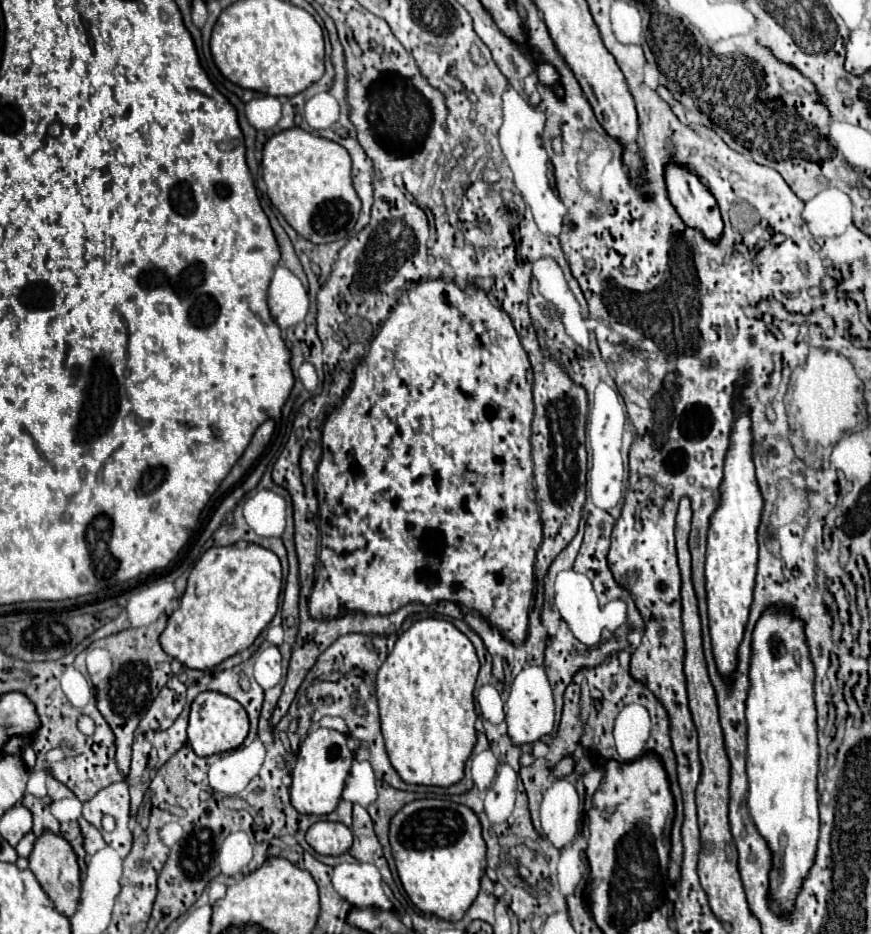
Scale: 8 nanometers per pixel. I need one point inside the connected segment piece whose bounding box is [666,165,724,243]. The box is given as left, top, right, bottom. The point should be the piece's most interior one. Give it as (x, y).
(696, 206)

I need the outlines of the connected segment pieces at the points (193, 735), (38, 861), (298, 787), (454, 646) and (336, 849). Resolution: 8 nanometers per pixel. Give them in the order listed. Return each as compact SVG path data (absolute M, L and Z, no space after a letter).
M204 691L194 699L188 723L188 743L192 745L198 757L234 751L244 743L246 735L248 735L248 715L238 701L216 691Z
M44 833L42 837L36 839L34 851L28 857L28 863L30 863L30 871L34 873L34 877L38 879L38 883L50 897L50 901L54 903L56 911L60 911L66 917L72 917L78 907L78 893L80 893L78 873L80 871L78 871L78 863L76 863L76 857L70 845L66 845L62 837L54 837L54 833Z
M326 727L312 729L298 749L296 765L292 771L290 801L294 809L298 813L308 813L308 815L332 813L340 801L344 779L348 777L348 771L350 771L350 763L352 763L352 751L348 749L344 733L326 729Z
M420 619L398 637L392 653L386 657L378 671L376 697L386 751L392 767L404 783L450 787L464 777L466 759L476 745L474 685L478 667L480 663L470 639L446 619Z
M318 821L308 829L306 843L320 855L342 855L352 845L352 831L344 823Z

